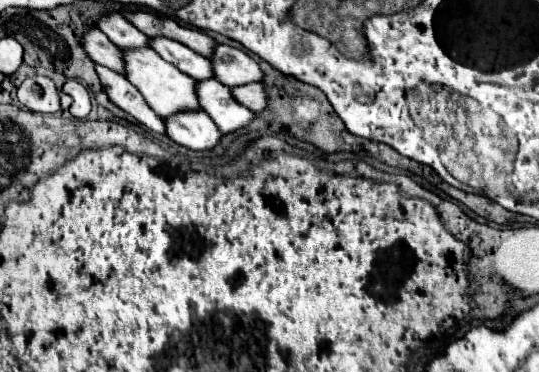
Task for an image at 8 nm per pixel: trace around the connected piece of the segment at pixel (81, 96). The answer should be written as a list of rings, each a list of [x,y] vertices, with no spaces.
[[[69,80],[63,86],[63,92],[69,94],[73,98],[73,106],[71,106],[71,114],[75,118],[85,118],[91,110],[91,102],[89,102],[89,94],[87,90],[77,82],[77,80]]]

